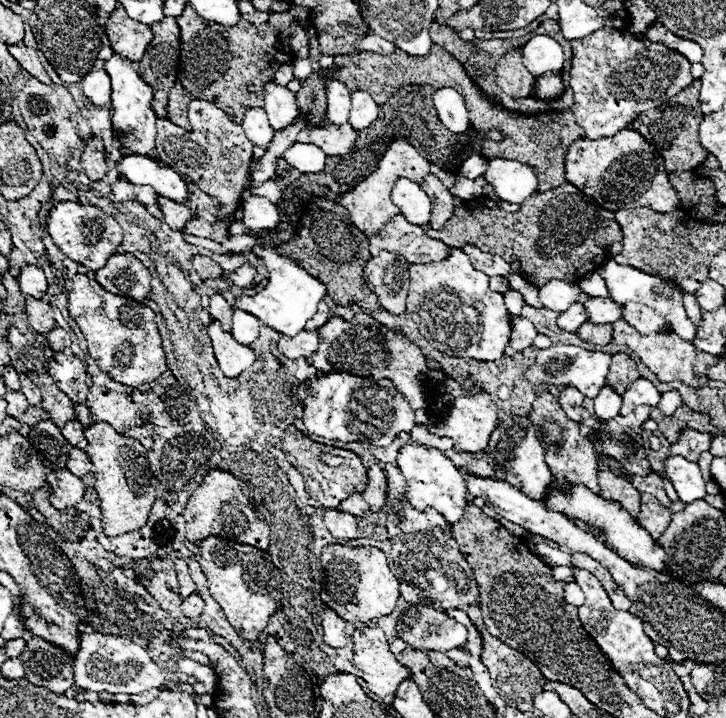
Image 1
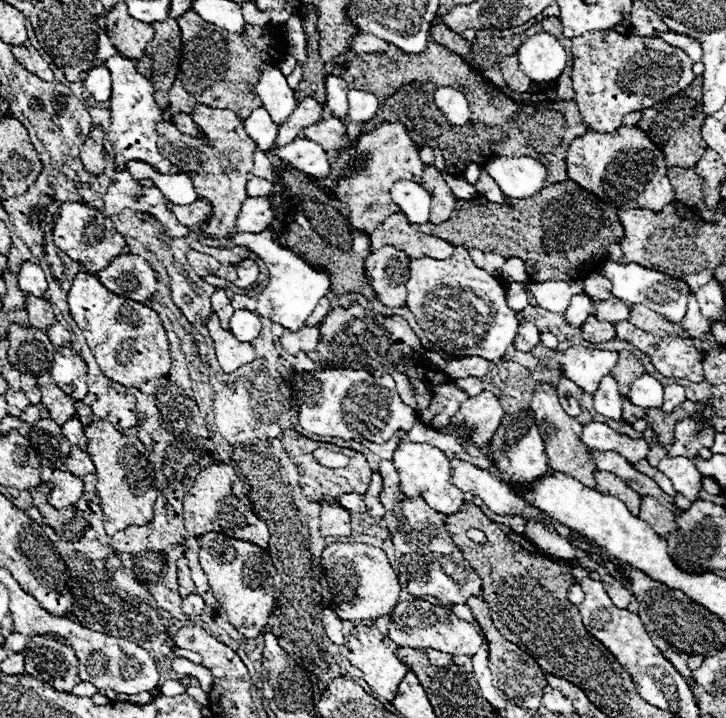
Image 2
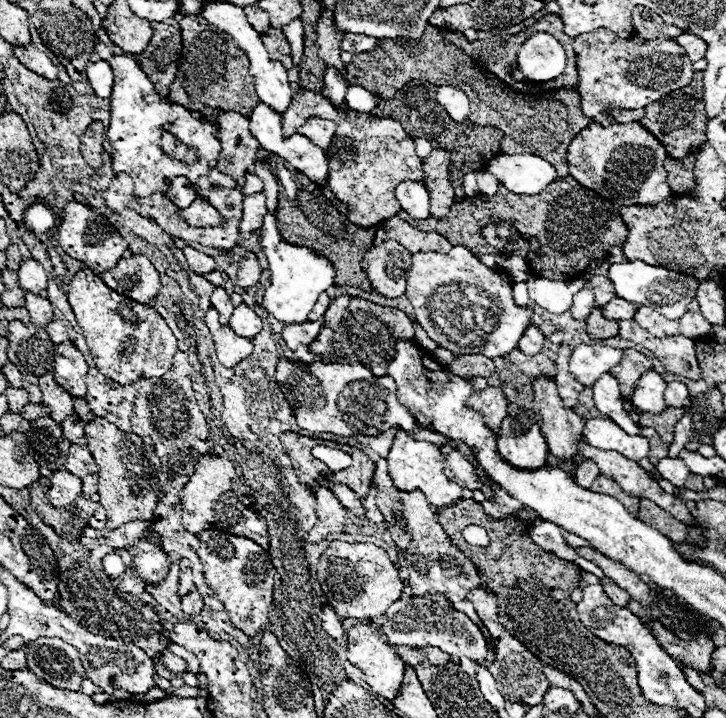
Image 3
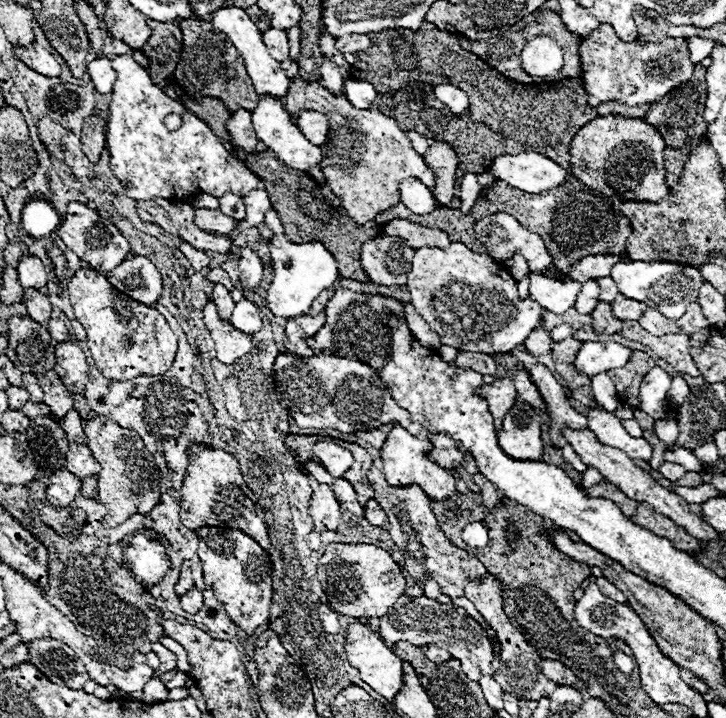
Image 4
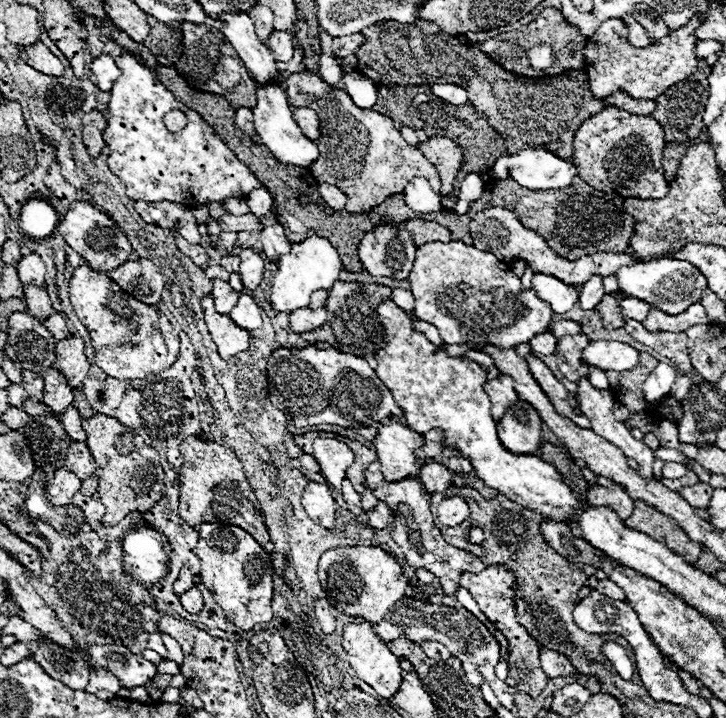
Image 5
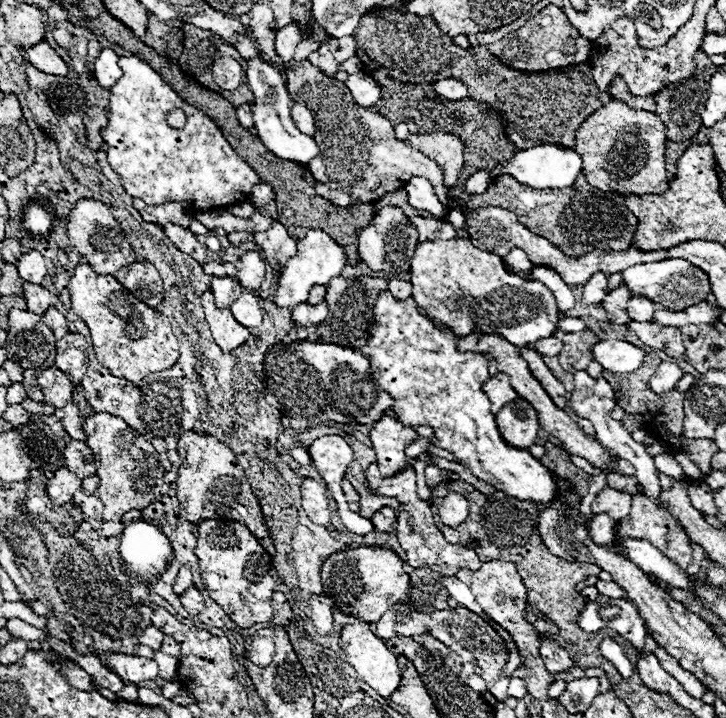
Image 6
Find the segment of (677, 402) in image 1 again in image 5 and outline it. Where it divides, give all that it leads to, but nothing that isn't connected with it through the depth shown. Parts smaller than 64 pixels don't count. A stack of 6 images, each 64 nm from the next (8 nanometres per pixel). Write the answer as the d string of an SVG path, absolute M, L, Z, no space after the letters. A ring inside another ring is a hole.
M680 374L678 378L676 378L676 382L674 382L674 386L672 386L672 390L670 390L670 396L674 398L674 400L678 400L678 402L682 402L684 398L686 398L686 394L688 394L688 390L690 390L690 378L686 376L686 374Z

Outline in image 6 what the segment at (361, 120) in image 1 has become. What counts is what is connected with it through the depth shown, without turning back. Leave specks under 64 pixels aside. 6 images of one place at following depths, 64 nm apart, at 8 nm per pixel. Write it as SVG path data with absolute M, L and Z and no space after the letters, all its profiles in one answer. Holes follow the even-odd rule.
M364 72L350 74L344 84L346 84L346 88L350 88L354 100L356 100L360 106L364 106L364 108L374 106L374 104L380 100L380 96L382 96L380 84L378 84L374 78L370 78L368 74L364 74Z

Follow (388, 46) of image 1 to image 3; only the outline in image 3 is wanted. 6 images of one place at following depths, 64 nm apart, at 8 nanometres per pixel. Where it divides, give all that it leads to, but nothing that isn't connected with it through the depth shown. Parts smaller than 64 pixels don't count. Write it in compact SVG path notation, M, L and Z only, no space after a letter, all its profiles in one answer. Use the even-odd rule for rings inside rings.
M348 34L342 40L342 50L358 54L358 52L370 52L372 48L378 46L378 38L372 36L364 36L364 34Z

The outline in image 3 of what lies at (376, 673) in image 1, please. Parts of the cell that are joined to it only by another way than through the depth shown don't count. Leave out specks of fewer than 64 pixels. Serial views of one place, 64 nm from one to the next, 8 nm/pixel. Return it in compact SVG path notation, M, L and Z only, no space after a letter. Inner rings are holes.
M356 624L348 630L346 648L348 648L348 660L364 672L364 682L368 682L378 696L384 696L386 700L394 700L394 696L400 690L406 664L400 660L400 656L396 656L396 652L390 648L390 644L384 640L384 636L372 626Z

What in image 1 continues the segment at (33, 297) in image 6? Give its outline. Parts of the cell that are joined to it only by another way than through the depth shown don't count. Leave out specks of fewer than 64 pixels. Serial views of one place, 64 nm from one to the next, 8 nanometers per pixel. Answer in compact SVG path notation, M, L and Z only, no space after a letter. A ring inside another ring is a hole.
M26 296L26 314L28 314L28 322L32 324L32 330L40 334L46 334L48 330L52 330L52 326L56 326L52 308L46 302L36 300L32 296Z

